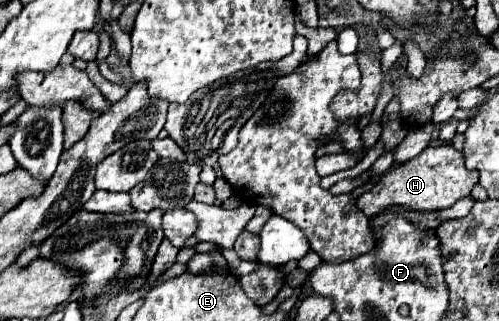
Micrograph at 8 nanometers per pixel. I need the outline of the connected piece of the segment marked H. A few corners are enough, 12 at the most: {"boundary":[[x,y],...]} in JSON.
{"boundary":[[453,144],[425,148],[357,198],[373,218],[391,206],[431,212],[479,182]]}

